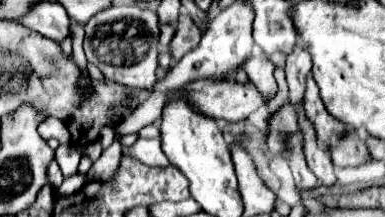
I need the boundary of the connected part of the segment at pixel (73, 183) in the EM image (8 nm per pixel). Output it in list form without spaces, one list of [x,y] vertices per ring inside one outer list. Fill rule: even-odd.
[[[75,174],[75,176],[71,176],[71,178],[65,178],[63,184],[55,190],[55,194],[57,194],[57,196],[69,196],[69,194],[79,192],[85,184],[87,184],[87,176]]]

